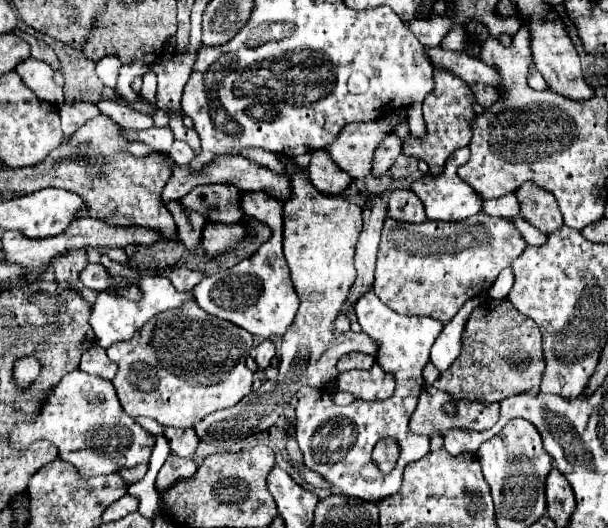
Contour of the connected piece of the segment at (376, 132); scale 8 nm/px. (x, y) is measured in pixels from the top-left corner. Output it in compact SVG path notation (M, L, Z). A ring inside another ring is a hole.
M398 116L350 124L346 126L346 130L342 130L342 134L338 134L338 138L326 148L326 152L352 178L364 178L372 172L374 150L382 144L382 138L398 124Z

